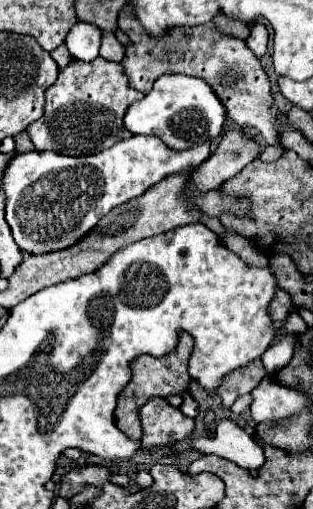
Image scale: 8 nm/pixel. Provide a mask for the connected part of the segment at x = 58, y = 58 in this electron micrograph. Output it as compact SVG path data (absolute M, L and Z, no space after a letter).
M60 45L60 47L56 47L52 53L50 53L52 57L54 57L54 61L58 63L58 67L62 69L64 65L68 65L70 63L70 53L68 53L68 49L66 49L66 45Z

